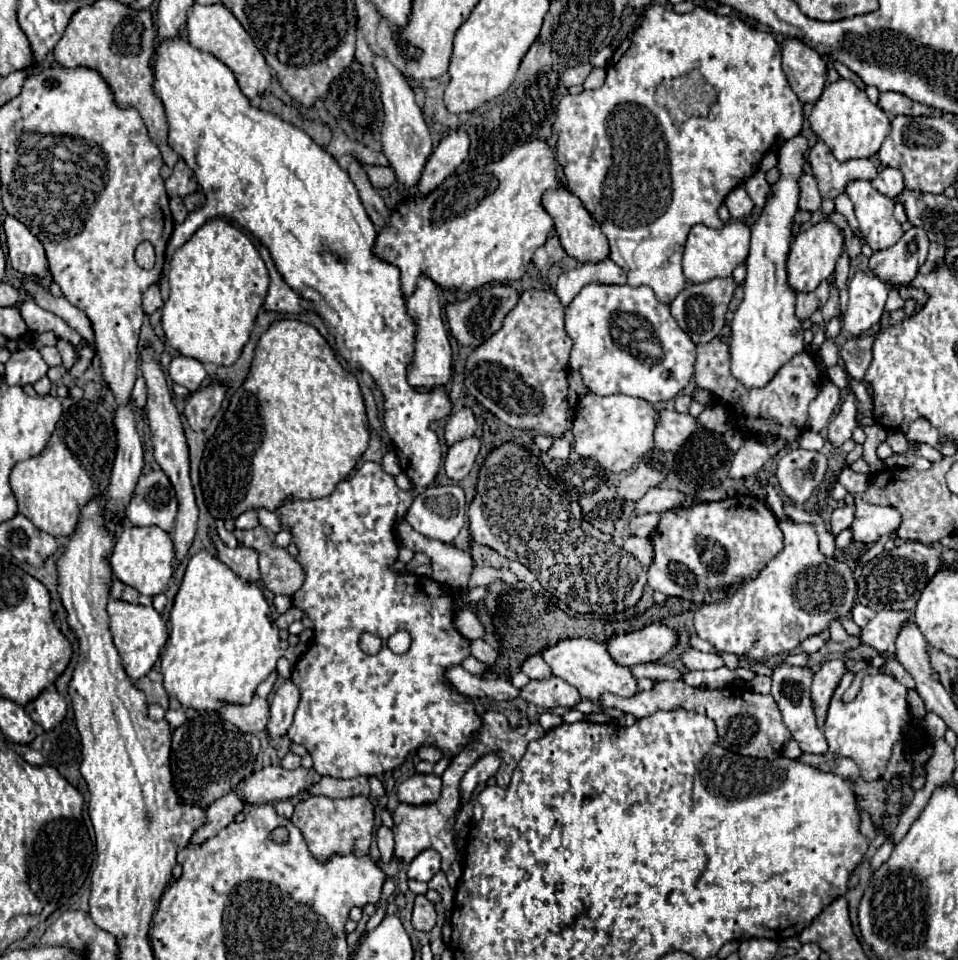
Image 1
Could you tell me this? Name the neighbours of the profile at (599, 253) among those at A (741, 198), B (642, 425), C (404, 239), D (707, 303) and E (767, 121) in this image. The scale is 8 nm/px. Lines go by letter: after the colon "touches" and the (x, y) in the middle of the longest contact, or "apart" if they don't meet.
A: apart
B: apart
C: touches (546, 210)
D: apart
E: touches (593, 218)

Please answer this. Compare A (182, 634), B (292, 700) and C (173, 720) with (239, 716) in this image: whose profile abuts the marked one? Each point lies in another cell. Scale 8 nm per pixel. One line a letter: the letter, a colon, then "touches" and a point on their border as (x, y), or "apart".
A: touches (235, 704)
B: touches (269, 715)
C: apart

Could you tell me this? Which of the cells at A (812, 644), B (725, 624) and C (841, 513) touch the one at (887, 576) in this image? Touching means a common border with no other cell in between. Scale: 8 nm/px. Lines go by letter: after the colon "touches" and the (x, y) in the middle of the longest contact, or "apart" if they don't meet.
A: apart
B: touches (856, 589)
C: apart

